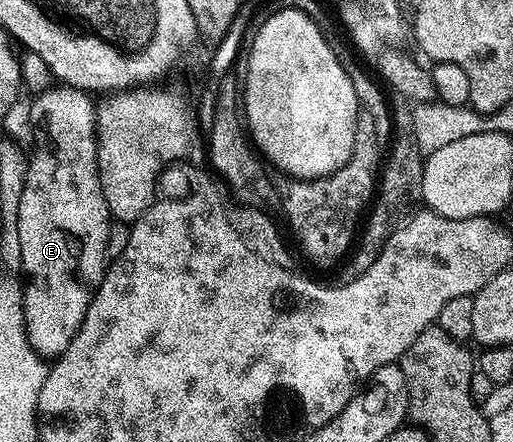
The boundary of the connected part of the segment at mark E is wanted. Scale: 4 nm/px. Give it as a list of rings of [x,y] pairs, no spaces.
[[[53,86],[47,92],[40,92],[34,97],[31,104],[31,124],[35,127],[35,149],[30,149],[27,161],[27,173],[25,174],[25,186],[21,190],[21,202],[17,210],[17,238],[21,246],[21,269],[25,277],[23,290],[23,329],[27,332],[27,342],[32,351],[42,358],[58,358],[69,346],[69,342],[79,332],[81,322],[89,310],[91,297],[99,288],[99,283],[103,281],[103,273],[109,264],[107,255],[107,239],[111,233],[112,214],[107,209],[105,194],[101,190],[99,173],[95,166],[95,144],[94,144],[94,109],[93,102],[88,93],[79,88],[68,88],[66,86]]]

